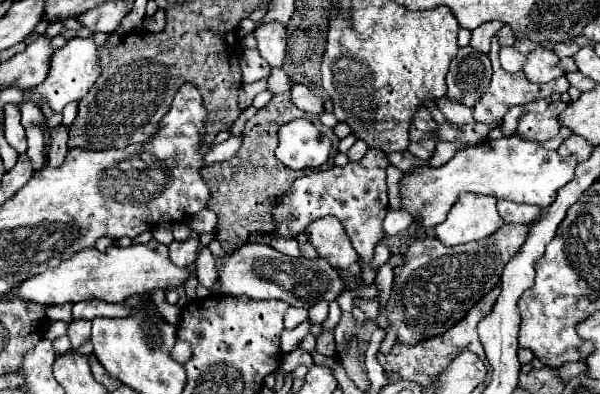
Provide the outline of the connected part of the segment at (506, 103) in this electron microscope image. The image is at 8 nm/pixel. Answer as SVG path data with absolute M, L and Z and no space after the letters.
M495 36L489 51L493 80L491 80L491 86L489 86L487 94L473 108L473 116L475 116L477 122L483 122L483 124L497 122L497 120L503 118L503 114L507 112L509 106L533 102L533 100L539 98L539 92L536 90L539 86L553 86L551 88L552 93L567 92L567 86L570 86L570 83L567 82L565 76L559 78L559 80L553 80L553 82L534 84L525 78L523 72L516 74L505 72L499 64L499 50L500 46L497 44L497 36Z

